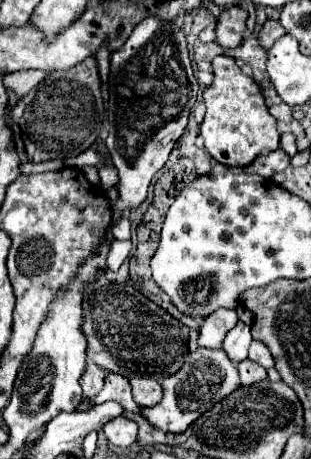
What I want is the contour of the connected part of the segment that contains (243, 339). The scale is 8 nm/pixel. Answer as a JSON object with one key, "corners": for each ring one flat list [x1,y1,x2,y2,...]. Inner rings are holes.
{"corners":[[238,321,238,325,234,329,230,329,228,335,224,337,222,347,224,347,224,353,228,355,230,361,240,363,240,361,248,359,248,345,250,345,250,341,252,341,250,325]]}

